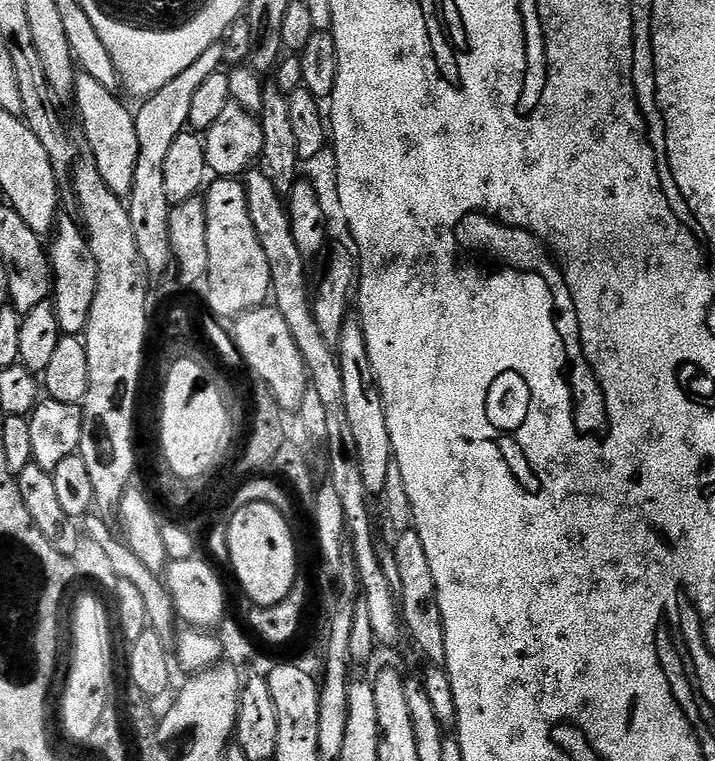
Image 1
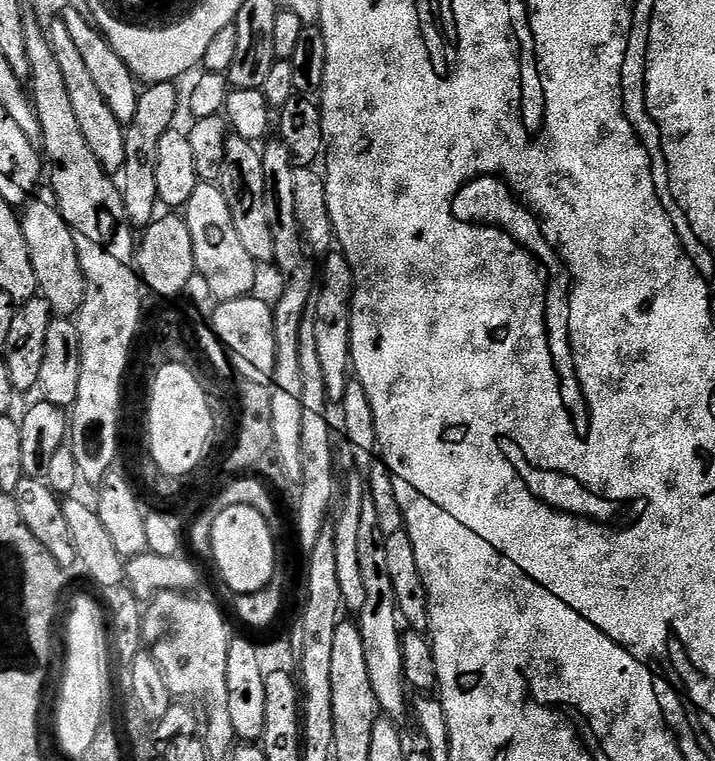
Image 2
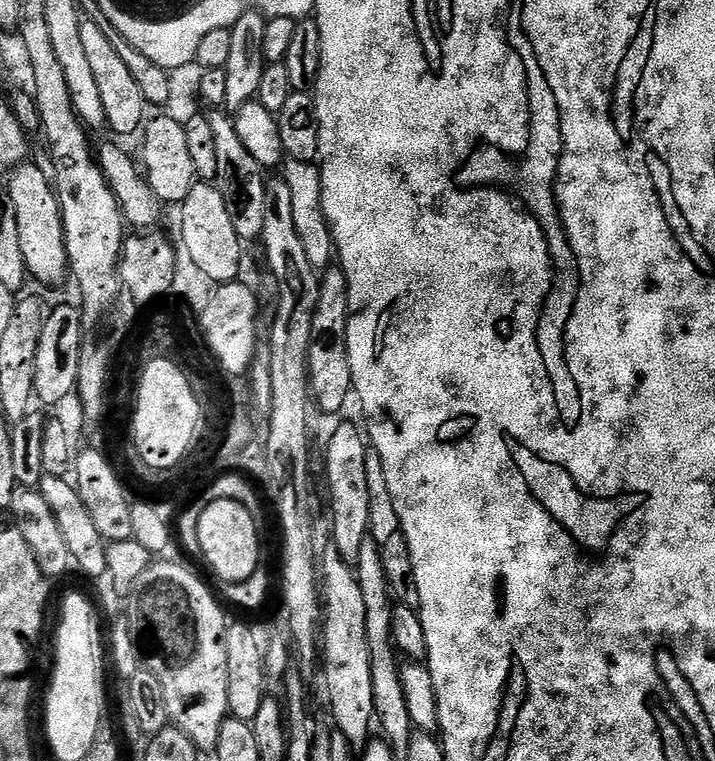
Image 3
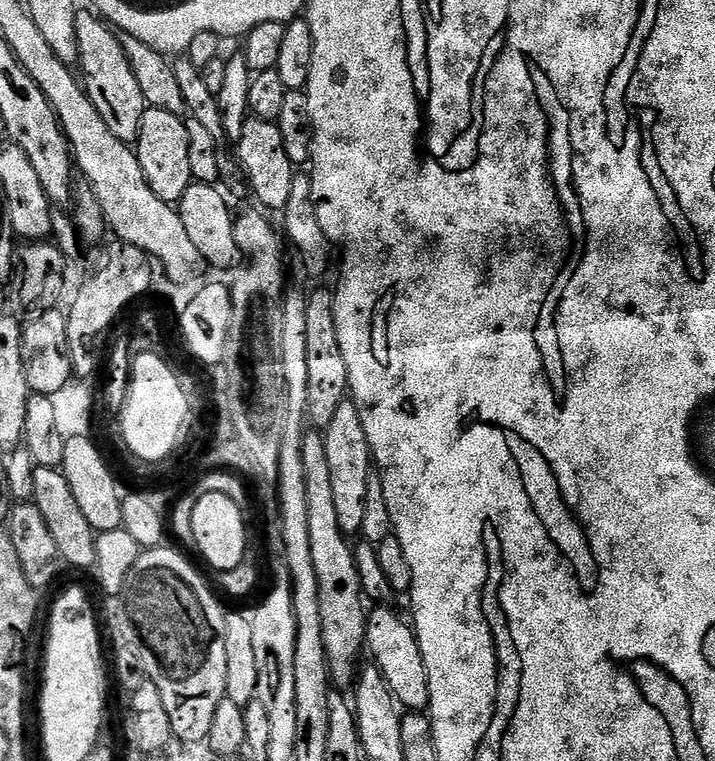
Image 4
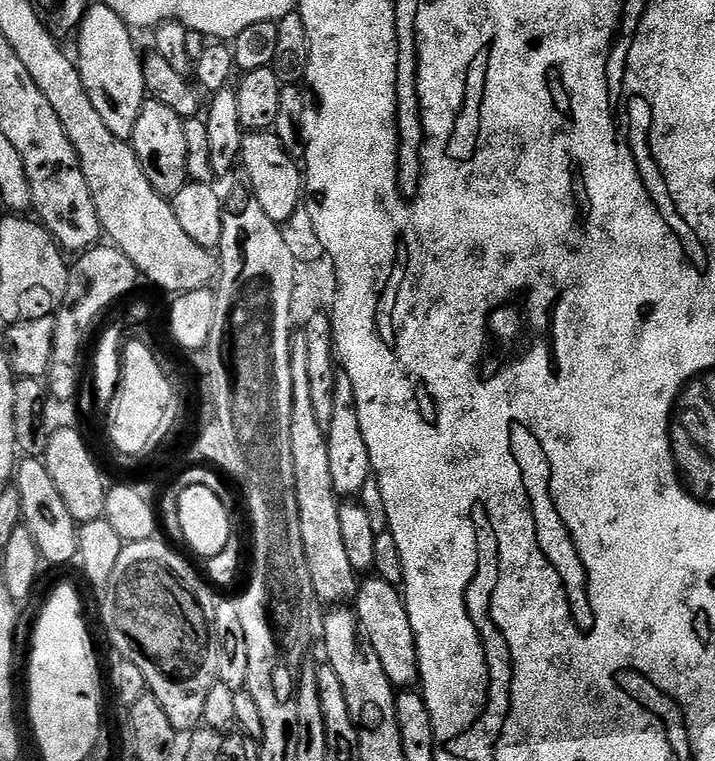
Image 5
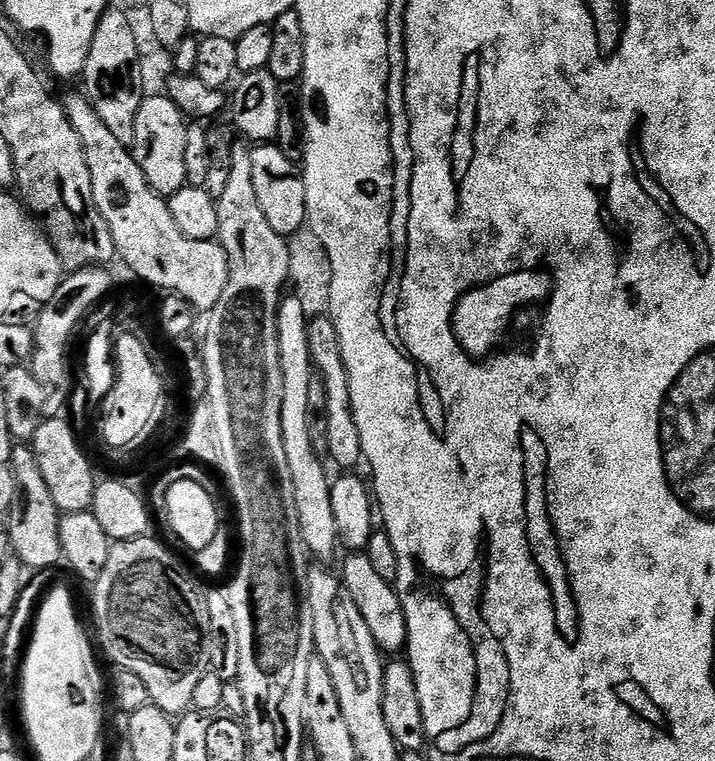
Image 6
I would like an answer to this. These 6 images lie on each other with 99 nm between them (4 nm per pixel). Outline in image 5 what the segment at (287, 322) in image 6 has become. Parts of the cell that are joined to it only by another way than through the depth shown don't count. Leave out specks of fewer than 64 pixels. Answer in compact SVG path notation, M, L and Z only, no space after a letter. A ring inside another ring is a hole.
M303 334L293 335L290 378L294 378L294 414L290 418L290 454L294 454L294 486L298 494L298 526L302 526L302 550L306 550L306 566L310 566L310 582L315 599L327 606L344 606L355 597L358 574L346 559L346 549L342 542L342 529L338 523L341 501L334 490L330 475L330 450L326 430L318 426L314 415L314 402L310 398L310 354L306 350Z

